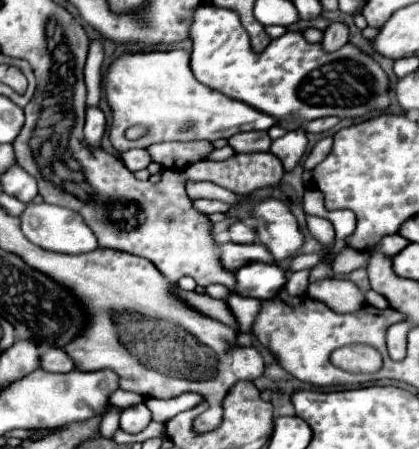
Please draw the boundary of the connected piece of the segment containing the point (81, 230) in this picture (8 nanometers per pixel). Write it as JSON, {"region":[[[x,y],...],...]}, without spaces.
{"region":[[[29,204],[21,214],[21,230],[29,240],[37,240],[37,244],[45,250],[63,252],[63,254],[83,254],[97,248],[97,238],[91,228],[81,220],[81,216],[69,208],[53,206],[53,204]]]}

